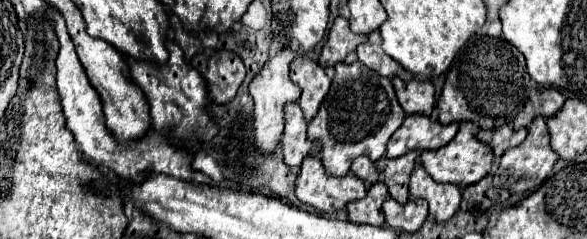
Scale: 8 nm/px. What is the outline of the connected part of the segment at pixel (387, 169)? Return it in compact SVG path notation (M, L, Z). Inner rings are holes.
M409 152L403 154L399 158L381 158L377 162L373 162L373 178L375 182L383 182L389 188L389 196L393 200L397 200L399 204L405 204L409 200L409 176L411 170L415 168L415 158L417 152Z

